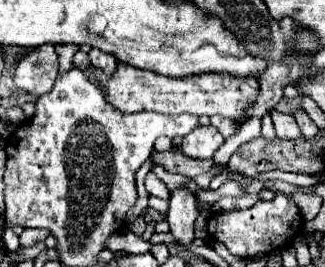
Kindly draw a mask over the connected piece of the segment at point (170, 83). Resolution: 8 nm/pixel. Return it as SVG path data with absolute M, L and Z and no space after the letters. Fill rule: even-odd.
M118 63L116 71L106 77L90 65L88 69L96 83L102 87L106 101L122 113L140 113L140 111L156 111L166 115L222 115L230 119L240 119L248 105L256 101L260 91L256 77L234 77L224 73L204 73L190 77L164 77L152 71L136 69L126 63Z

